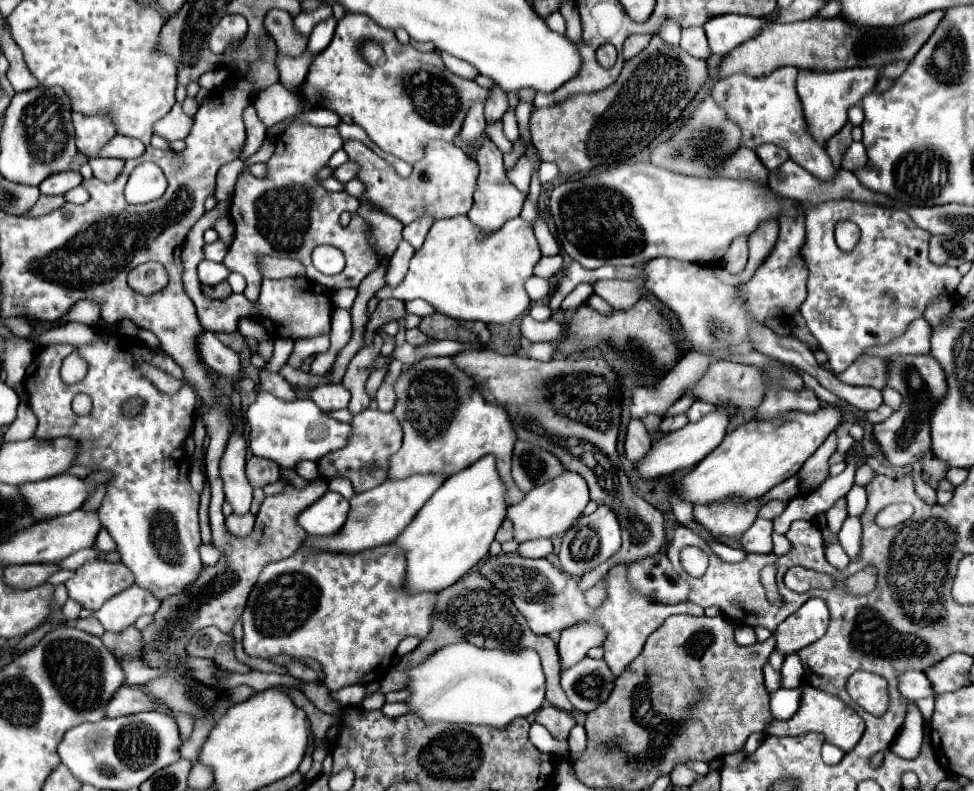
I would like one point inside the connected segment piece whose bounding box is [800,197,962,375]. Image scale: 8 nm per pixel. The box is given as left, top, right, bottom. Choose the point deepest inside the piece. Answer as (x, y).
(856, 300)

